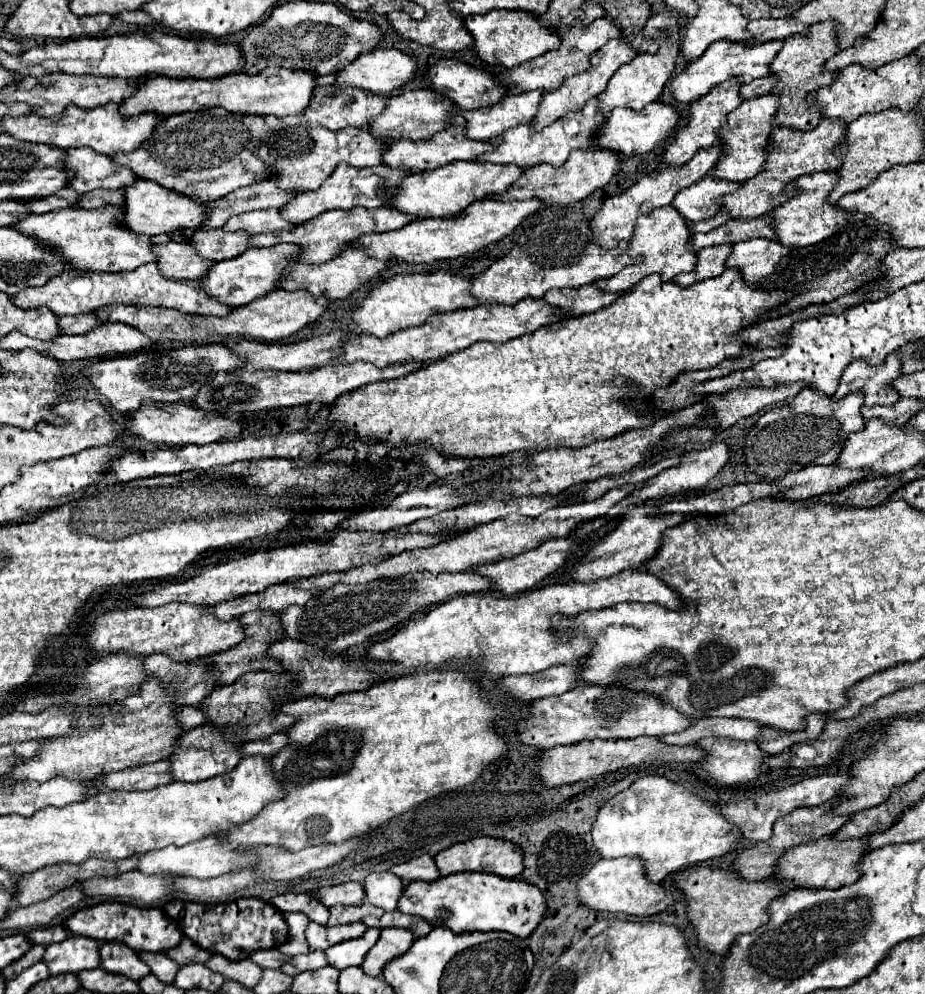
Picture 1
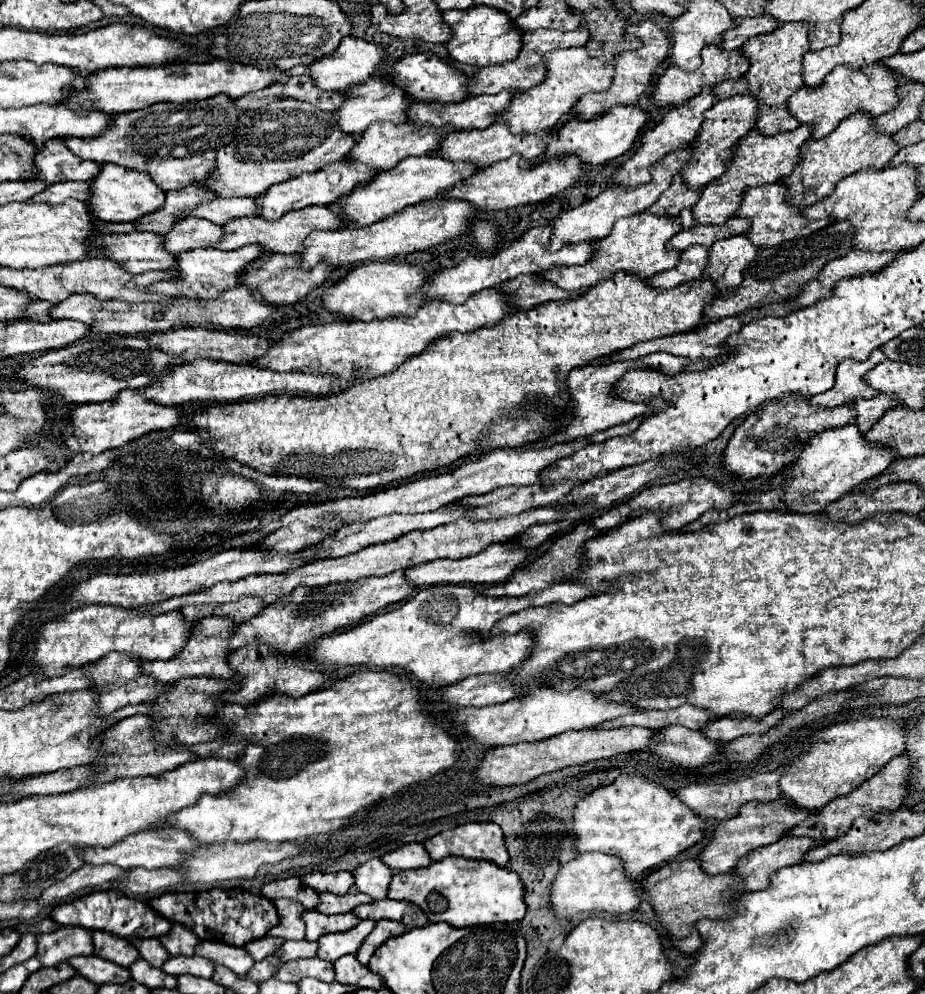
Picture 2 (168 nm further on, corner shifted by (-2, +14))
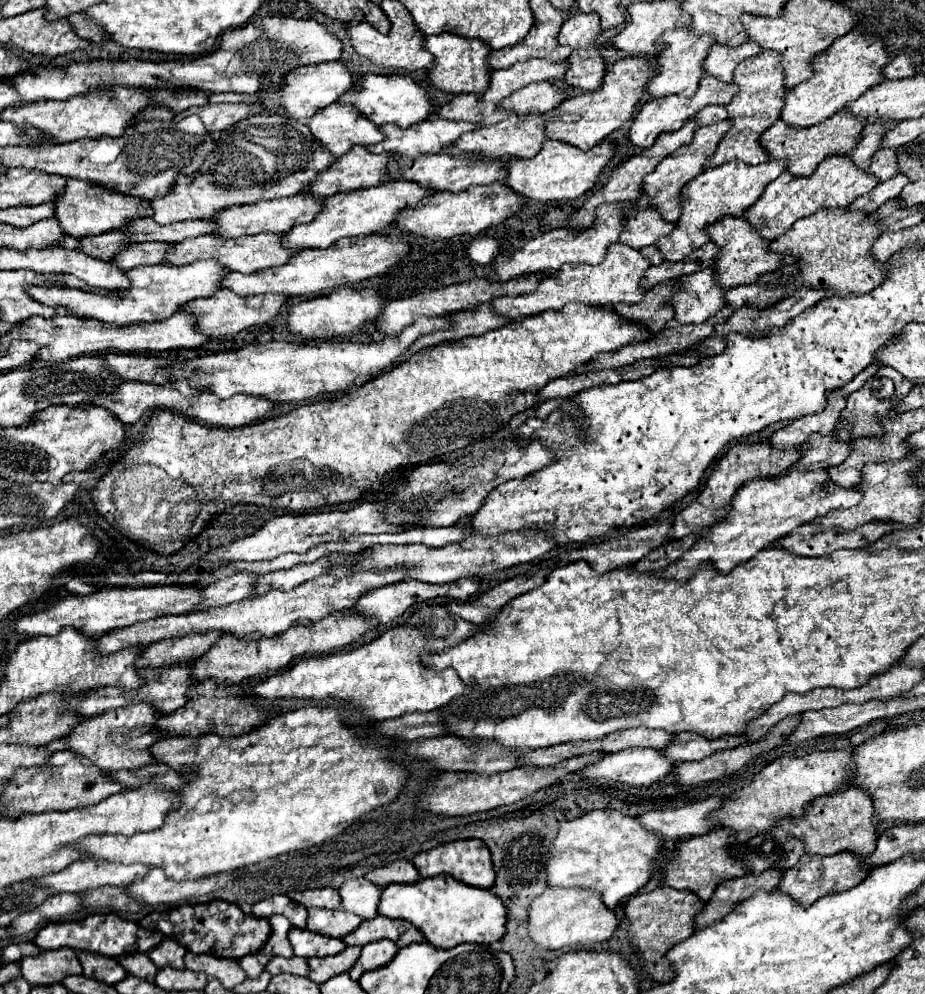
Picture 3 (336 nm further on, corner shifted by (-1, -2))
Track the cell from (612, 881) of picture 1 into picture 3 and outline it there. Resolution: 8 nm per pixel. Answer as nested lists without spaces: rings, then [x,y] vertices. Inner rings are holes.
[[[548,888],[530,902],[528,908],[528,934],[542,950],[584,948],[606,942],[618,928],[618,916],[604,908],[596,892],[584,888]]]

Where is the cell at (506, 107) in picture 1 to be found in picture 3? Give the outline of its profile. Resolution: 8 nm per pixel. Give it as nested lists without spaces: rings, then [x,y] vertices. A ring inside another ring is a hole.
[[[424,120],[410,128],[400,128],[396,124],[380,126],[384,140],[368,146],[372,154],[398,154],[410,160],[420,158],[422,154],[438,154],[444,144],[452,144],[460,134],[476,130],[476,124],[468,122],[450,122],[450,120]]]

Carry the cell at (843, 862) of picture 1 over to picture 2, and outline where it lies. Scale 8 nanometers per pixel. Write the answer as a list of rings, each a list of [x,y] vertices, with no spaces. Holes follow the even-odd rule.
[[[785,836],[777,840],[775,844],[757,848],[749,854],[749,858],[741,860],[741,864],[735,868],[739,876],[743,876],[743,886],[747,892],[751,890],[765,890],[771,884],[771,876],[785,868],[805,862],[805,856],[809,850],[823,846],[825,840],[815,840],[807,836]]]

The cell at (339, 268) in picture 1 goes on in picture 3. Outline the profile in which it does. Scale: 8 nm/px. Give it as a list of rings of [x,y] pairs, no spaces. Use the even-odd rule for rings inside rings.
[[[226,288],[216,290],[208,298],[196,298],[192,304],[184,304],[180,312],[186,312],[196,318],[196,326],[202,334],[214,338],[214,336],[228,336],[238,334],[240,330],[246,330],[248,326],[260,326],[276,318],[280,306],[286,302],[286,296],[280,294],[258,294],[258,296],[236,296],[234,292],[228,292]]]

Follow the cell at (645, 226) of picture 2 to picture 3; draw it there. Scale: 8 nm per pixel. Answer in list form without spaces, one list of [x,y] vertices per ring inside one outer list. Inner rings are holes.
[[[616,242],[616,244],[608,246],[606,256],[600,264],[596,264],[596,266],[582,264],[582,266],[576,266],[576,268],[564,266],[556,274],[540,278],[538,288],[530,294],[506,296],[506,298],[492,300],[490,310],[496,316],[518,320],[518,318],[524,318],[524,316],[540,314],[544,310],[560,310],[568,302],[582,302],[582,304],[588,304],[588,306],[608,306],[608,304],[616,304],[616,302],[636,304],[644,298],[644,290],[640,288],[640,280],[642,280],[648,266],[650,266],[650,262],[646,258],[642,258],[638,250]]]

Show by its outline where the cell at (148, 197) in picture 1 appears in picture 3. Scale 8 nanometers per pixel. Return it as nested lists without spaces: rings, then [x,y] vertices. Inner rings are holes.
[[[68,180],[62,194],[54,198],[54,218],[60,228],[74,238],[96,236],[108,230],[116,230],[128,220],[148,216],[148,204],[134,196],[116,196],[116,192],[104,192],[104,188],[96,188],[94,184],[84,184],[82,180]]]

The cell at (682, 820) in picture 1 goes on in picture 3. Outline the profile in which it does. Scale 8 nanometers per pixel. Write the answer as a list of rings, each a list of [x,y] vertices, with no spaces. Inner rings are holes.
[[[592,810],[576,820],[560,824],[560,832],[546,862],[546,884],[550,888],[590,888],[602,896],[606,908],[616,908],[648,882],[660,846],[660,836],[644,832],[638,818],[628,818],[618,810]]]

